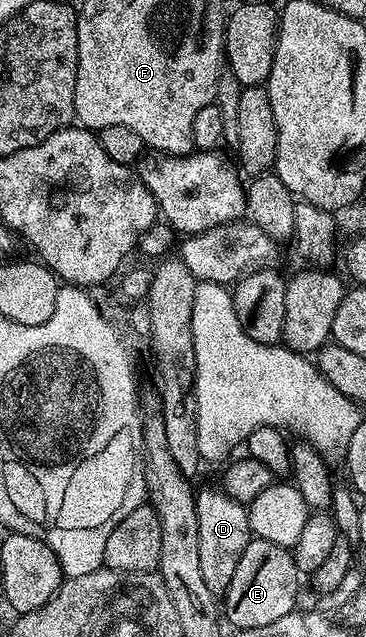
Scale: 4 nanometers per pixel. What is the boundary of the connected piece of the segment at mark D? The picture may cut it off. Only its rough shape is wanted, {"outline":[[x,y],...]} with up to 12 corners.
{"outline":[[200,489],[201,577],[223,596],[253,537],[247,506]]}

